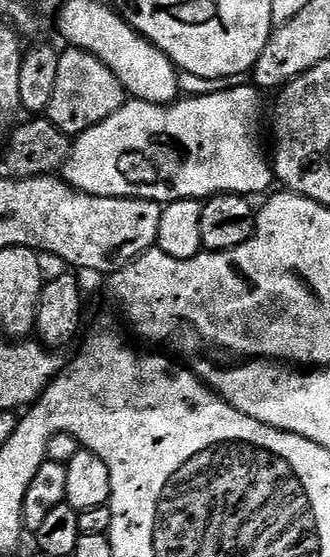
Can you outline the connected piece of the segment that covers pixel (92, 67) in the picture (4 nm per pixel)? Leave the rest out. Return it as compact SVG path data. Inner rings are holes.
M66 47L59 56L55 88L47 109L47 119L70 138L86 132L91 126L111 118L127 103L127 93L119 78L95 54L81 48Z

